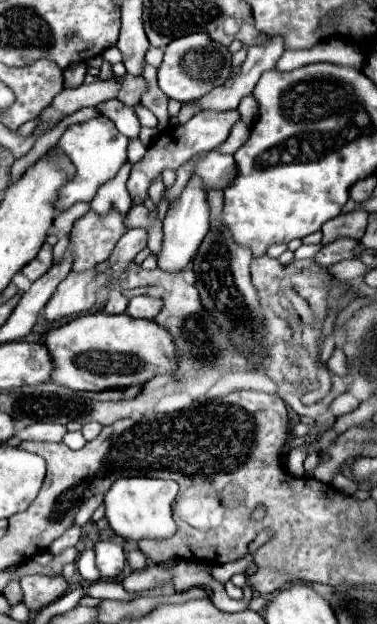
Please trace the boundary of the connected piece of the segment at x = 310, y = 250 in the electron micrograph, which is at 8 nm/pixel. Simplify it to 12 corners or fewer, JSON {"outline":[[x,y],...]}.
{"outline":[[302,244],[294,252],[294,258],[314,258],[324,246],[320,244]]}

